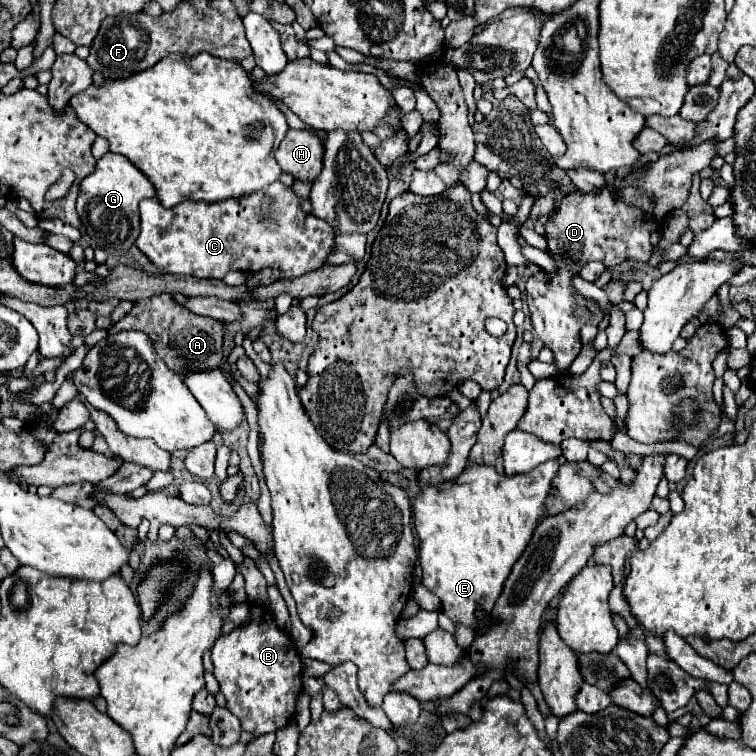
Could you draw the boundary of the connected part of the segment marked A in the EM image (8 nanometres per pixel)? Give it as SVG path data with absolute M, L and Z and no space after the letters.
M156 295L150 299L136 301L132 311L124 319L114 323L108 333L112 331L112 335L116 335L132 329L148 333L154 341L160 359L166 361L174 373L184 377L186 373L220 369L220 363L224 359L224 327L224 321L190 313L184 305L176 303L172 295Z

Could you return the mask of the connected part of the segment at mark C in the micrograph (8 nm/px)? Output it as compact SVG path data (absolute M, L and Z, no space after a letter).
M274 183L270 187L278 187L278 195L270 191L254 193L254 197L240 197L240 201L220 201L216 205L192 205L186 201L184 205L176 205L172 209L164 209L158 199L144 199L140 203L140 235L136 247L162 271L170 275L190 275L196 279L224 279L224 275L232 269L238 271L260 271L264 267L280 269L282 279L304 275L324 265L336 233L328 229L326 221L314 217L310 201L298 199L292 189Z

